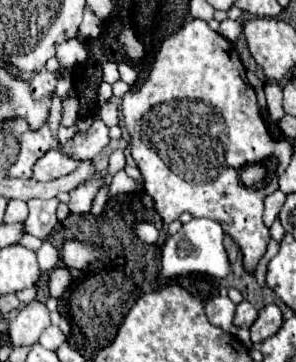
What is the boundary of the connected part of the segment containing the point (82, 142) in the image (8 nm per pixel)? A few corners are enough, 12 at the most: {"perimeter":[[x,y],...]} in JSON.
{"perimeter":[[96,120],[86,134],[60,150],[74,158],[94,158],[110,142],[108,126]]}

